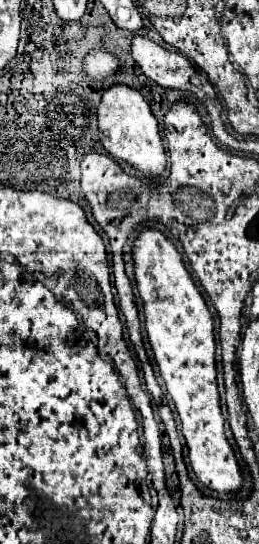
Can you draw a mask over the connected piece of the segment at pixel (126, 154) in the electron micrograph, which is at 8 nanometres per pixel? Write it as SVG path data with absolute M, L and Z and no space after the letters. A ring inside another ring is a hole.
M113 85L103 93L101 105L97 109L99 117L99 141L107 155L113 159L127 161L139 169L147 179L159 179L167 167L167 155L163 149L157 119L153 117L149 103L127 85Z

